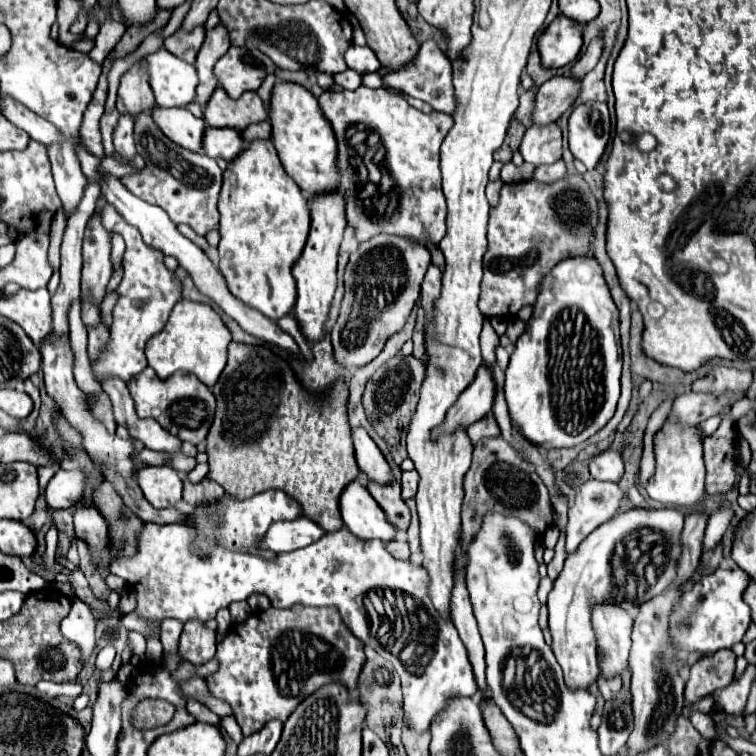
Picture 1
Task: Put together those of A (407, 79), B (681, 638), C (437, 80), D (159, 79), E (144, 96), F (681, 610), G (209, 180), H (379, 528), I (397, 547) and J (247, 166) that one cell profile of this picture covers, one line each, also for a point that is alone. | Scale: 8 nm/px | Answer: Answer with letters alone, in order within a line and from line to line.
A C
B F
D
E
G
H
I
J

